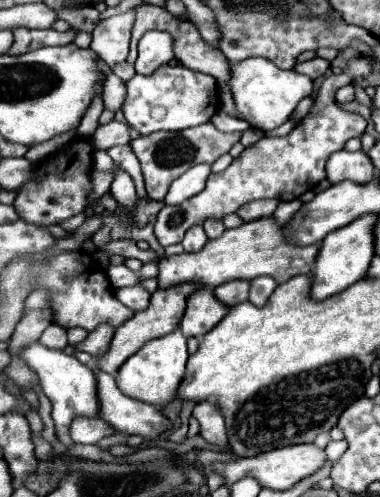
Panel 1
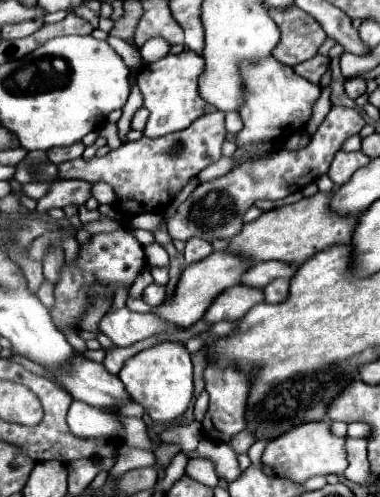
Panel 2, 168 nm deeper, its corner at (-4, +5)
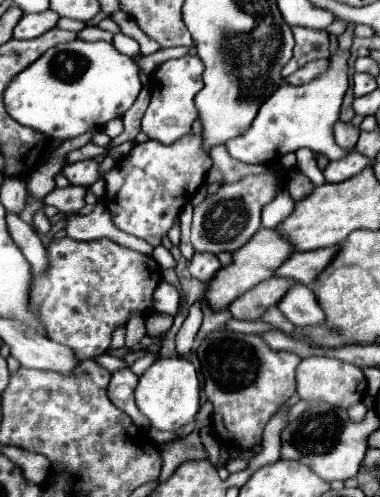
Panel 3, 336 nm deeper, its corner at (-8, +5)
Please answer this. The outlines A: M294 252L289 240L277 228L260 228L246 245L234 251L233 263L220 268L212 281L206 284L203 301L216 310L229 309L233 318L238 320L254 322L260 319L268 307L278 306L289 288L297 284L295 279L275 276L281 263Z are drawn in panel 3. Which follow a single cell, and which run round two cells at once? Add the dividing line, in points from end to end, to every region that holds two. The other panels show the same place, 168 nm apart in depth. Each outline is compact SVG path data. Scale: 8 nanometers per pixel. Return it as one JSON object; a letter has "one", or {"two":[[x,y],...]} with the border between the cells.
{"A":{"two":[[275,276],[268,277],[249,288],[240,294],[227,308]]}}

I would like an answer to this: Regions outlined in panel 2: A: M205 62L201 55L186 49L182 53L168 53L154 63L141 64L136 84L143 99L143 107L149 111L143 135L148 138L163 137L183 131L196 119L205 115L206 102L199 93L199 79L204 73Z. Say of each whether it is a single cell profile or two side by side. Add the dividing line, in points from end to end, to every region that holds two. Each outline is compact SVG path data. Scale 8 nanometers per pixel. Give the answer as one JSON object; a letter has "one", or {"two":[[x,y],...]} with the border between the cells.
{"A":"one"}

